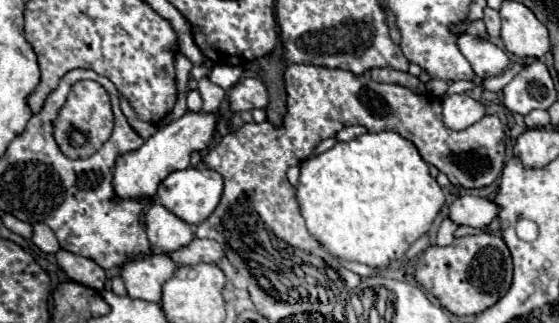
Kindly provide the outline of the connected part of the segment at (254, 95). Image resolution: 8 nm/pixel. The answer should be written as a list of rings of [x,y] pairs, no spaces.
[[[242,79],[230,89],[230,111],[266,109],[268,93],[260,79]]]

